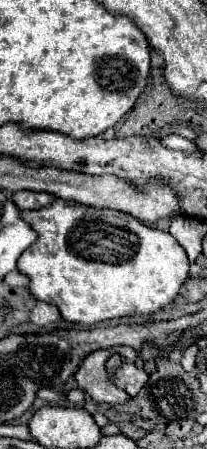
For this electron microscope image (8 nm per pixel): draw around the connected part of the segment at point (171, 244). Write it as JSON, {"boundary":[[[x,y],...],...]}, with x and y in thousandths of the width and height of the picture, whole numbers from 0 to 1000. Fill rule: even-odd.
{"boundary":[[[271,441],[184,468],[106,472],[106,490],[184,521],[174,539],[126,552],[87,579],[87,606],[135,615],[135,650],[222,677],[280,686],[329,717],[473,722],[493,713],[589,708],[618,699],[734,699],[821,677],[908,619],[918,584],[889,552],[821,517],[725,508],[570,468],[473,468],[338,445]]]}

